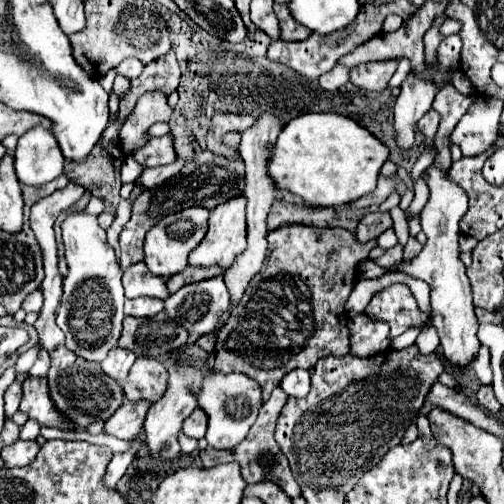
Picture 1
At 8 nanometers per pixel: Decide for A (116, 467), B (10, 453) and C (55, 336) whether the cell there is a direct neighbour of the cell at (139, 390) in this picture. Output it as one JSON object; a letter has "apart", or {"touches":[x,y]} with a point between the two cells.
{"A":"apart","B":"apart","C":{"touches":[122,391]}}

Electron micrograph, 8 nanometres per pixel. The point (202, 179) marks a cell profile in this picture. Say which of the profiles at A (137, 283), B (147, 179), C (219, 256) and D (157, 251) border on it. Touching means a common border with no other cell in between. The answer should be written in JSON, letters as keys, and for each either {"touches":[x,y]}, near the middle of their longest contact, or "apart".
{"A":{"touches":[134,263]},"B":{"touches":[166,180]},"C":{"touches":[225,200]},"D":{"touches":[166,215]}}

